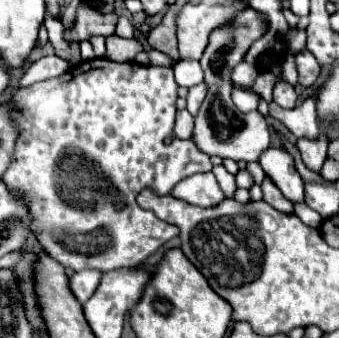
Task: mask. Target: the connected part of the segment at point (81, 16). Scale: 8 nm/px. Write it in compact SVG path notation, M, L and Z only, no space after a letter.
M82 3L78 7L78 15L76 15L74 29L72 31L66 31L66 39L84 41L84 39L90 39L94 35L108 37L108 35L114 33L116 21L118 21L118 17L114 13L102 15L96 9L92 9L88 3Z

